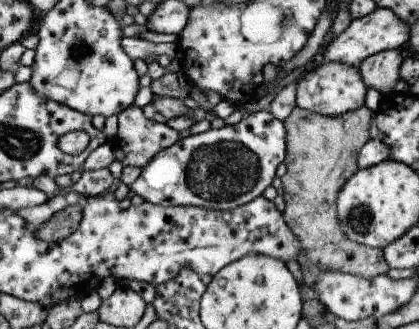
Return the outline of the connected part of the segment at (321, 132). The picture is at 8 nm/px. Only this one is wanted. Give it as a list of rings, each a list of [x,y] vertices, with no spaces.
[[[295,104],[289,116],[282,120],[286,130],[286,151],[282,162],[286,166],[286,171],[280,178],[283,189],[282,199],[284,200],[284,209],[281,213],[287,228],[293,233],[300,246],[300,255],[296,256],[296,261],[301,271],[298,291],[303,303],[315,298],[312,285],[322,270],[333,273],[340,270],[341,273],[355,275],[362,279],[370,279],[379,274],[390,273],[387,263],[383,260],[382,249],[371,248],[370,246],[350,241],[344,235],[337,220],[337,193],[341,190],[345,181],[358,169],[356,163],[358,152],[370,139],[367,129],[369,128],[369,120],[371,120],[372,113],[371,110],[363,105],[354,111],[346,112],[344,115],[328,117],[309,112]]]

